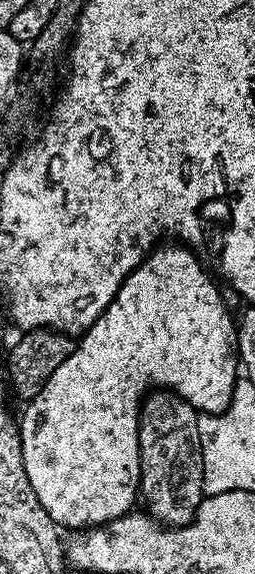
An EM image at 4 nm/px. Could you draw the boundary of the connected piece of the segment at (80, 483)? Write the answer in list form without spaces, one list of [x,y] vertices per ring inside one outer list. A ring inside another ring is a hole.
[[[160,244],[153,249],[152,253],[141,262],[138,269],[128,274],[127,280],[125,280],[118,288],[116,298],[106,308],[106,312],[102,312],[102,316],[98,316],[98,320],[92,327],[85,330],[79,341],[76,342],[76,351],[70,356],[66,356],[66,360],[62,360],[62,364],[58,364],[58,368],[54,368],[54,376],[50,376],[50,380],[46,380],[46,384],[42,388],[42,392],[38,392],[38,396],[35,400],[29,401],[28,406],[24,410],[24,419],[19,419],[18,425],[20,427],[20,443],[22,444],[22,456],[24,457],[24,463],[26,464],[26,476],[30,476],[30,488],[34,488],[34,496],[38,496],[38,500],[42,500],[42,508],[46,508],[46,512],[52,517],[57,526],[61,528],[67,528],[67,526],[80,526],[76,528],[100,528],[105,524],[112,522],[115,518],[120,518],[124,514],[129,513],[133,509],[132,506],[135,502],[138,502],[138,495],[140,492],[140,404],[142,399],[149,392],[157,390],[170,390],[173,394],[182,396],[185,398],[192,407],[196,409],[200,414],[221,414],[225,408],[232,403],[232,397],[234,396],[234,390],[238,381],[238,355],[236,352],[236,322],[234,321],[234,314],[228,311],[228,306],[224,303],[224,298],[220,295],[220,290],[216,287],[216,282],[210,275],[204,271],[204,266],[191,254],[189,247],[184,244]]]

